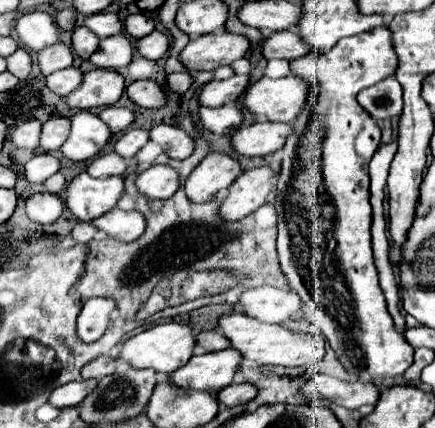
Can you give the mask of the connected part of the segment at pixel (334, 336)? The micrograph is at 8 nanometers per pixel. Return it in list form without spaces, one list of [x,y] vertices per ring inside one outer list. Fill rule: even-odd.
[[[385,25],[375,27],[353,37],[343,37],[327,53],[311,51],[305,57],[293,59],[289,65],[295,77],[309,81],[313,99],[309,99],[307,105],[309,115],[305,115],[305,111],[299,113],[299,117],[293,121],[293,131],[285,141],[275,205],[279,217],[279,263],[285,277],[289,279],[291,289],[301,297],[303,307],[313,313],[311,323],[321,329],[327,341],[331,341],[331,349],[335,351],[341,365],[355,373],[367,371],[371,375],[369,381],[381,389],[385,379],[401,377],[405,369],[413,365],[413,347],[399,331],[395,331],[383,291],[379,287],[379,275],[371,247],[373,209],[369,203],[369,161],[381,143],[381,131],[369,113],[361,109],[355,97],[361,89],[375,85],[377,81],[397,71],[399,59],[393,49],[393,33]],[[313,117],[319,119],[325,127],[325,139],[321,145],[317,145],[317,135],[313,135]]]

